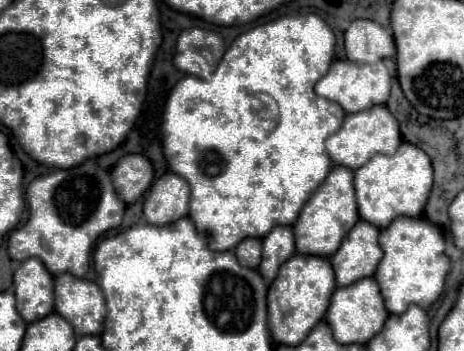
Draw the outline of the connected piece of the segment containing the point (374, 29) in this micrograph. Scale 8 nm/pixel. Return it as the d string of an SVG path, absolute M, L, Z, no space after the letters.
M357 19L345 31L347 59L353 63L377 63L397 53L393 35L379 23Z

